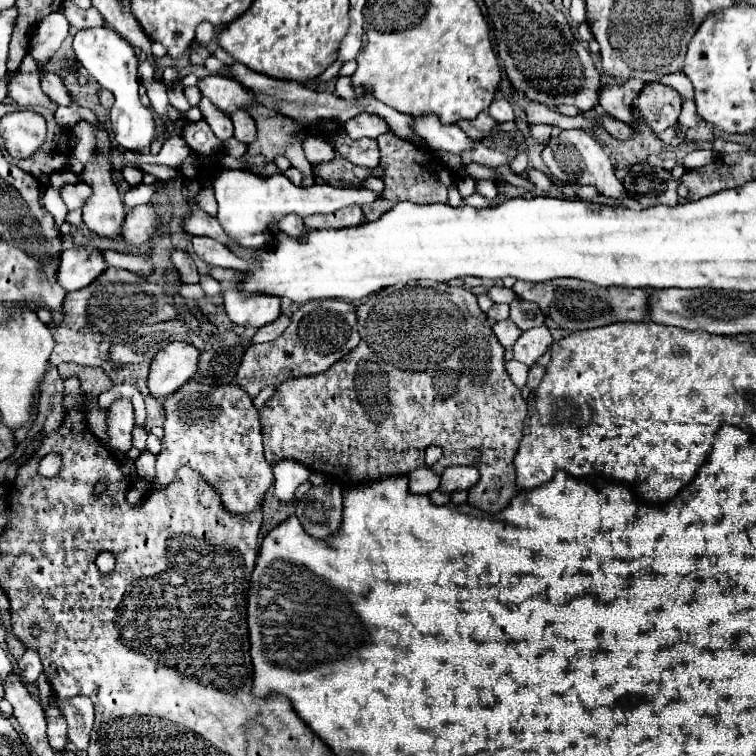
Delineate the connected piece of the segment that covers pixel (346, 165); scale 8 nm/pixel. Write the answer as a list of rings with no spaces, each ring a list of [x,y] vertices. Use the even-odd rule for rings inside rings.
[[[334,154],[330,162],[320,162],[314,166],[314,174],[322,176],[326,184],[342,186],[342,188],[362,188],[362,182],[372,174],[370,168],[354,166],[352,162],[346,162],[342,154]]]

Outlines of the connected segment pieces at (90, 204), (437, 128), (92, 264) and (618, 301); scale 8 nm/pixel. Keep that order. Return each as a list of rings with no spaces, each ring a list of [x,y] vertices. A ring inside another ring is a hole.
[[[98,132],[98,158],[88,166],[84,166],[84,172],[82,172],[82,182],[90,184],[92,186],[92,196],[86,200],[86,206],[84,206],[84,224],[90,232],[98,234],[98,236],[104,236],[104,238],[116,238],[120,236],[122,232],[122,222],[126,218],[126,210],[124,210],[124,204],[122,204],[122,198],[120,198],[120,192],[112,180],[112,162],[110,162],[110,140],[108,140],[108,134],[106,132]]]
[[[420,116],[414,122],[414,130],[418,136],[432,148],[450,154],[462,154],[474,148],[474,140],[470,140],[456,124],[440,124],[434,116]]]
[[[74,246],[62,250],[60,264],[56,270],[56,282],[68,292],[80,290],[92,280],[96,280],[102,270],[106,270],[106,262],[98,248]]]
[[[560,278],[560,280],[540,282],[540,284],[518,280],[512,286],[512,290],[516,292],[518,298],[536,302],[542,308],[548,328],[562,328],[568,332],[600,328],[616,322],[642,322],[648,318],[648,308],[650,308],[650,292],[646,290],[626,290],[620,286],[598,288],[586,282],[578,284],[576,280],[570,280],[570,278]]]

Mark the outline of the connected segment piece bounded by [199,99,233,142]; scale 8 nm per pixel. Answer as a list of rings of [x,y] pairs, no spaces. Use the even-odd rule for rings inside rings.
[[[201,99],[199,109],[217,138],[225,142],[233,137],[233,123],[229,115],[214,107],[209,99]]]

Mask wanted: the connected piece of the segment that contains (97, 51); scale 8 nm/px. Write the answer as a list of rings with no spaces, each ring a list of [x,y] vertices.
[[[86,28],[86,30],[76,32],[72,40],[72,50],[80,66],[84,66],[86,72],[94,76],[102,88],[108,88],[116,98],[110,110],[110,122],[112,122],[112,132],[114,132],[114,140],[118,142],[118,146],[136,150],[136,152],[148,150],[150,144],[158,140],[160,136],[160,124],[156,122],[154,112],[140,102],[140,96],[138,96],[140,84],[138,84],[138,74],[136,74],[138,60],[134,56],[132,46],[110,28]]]

